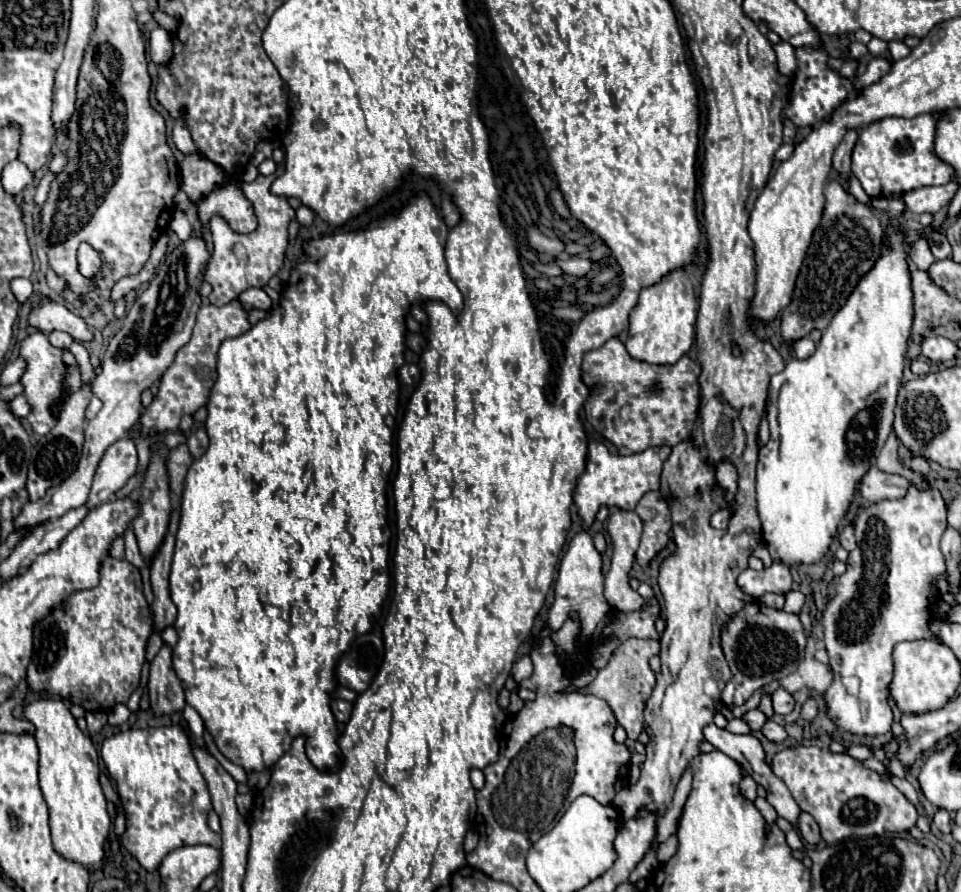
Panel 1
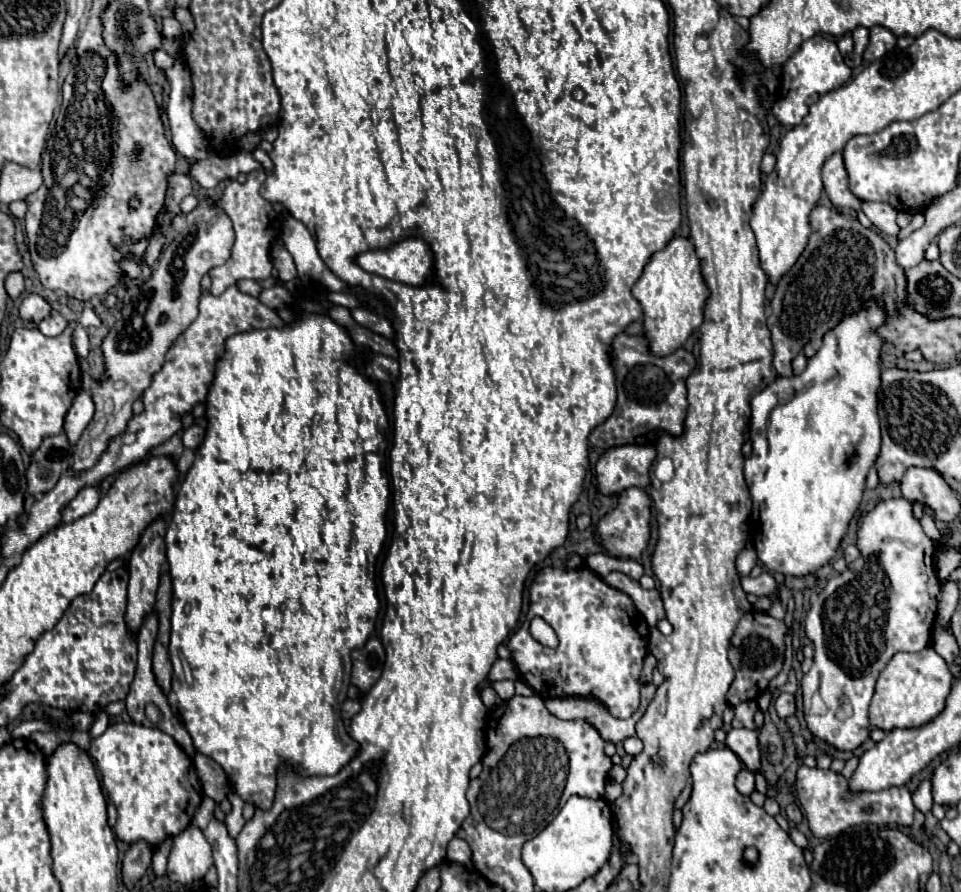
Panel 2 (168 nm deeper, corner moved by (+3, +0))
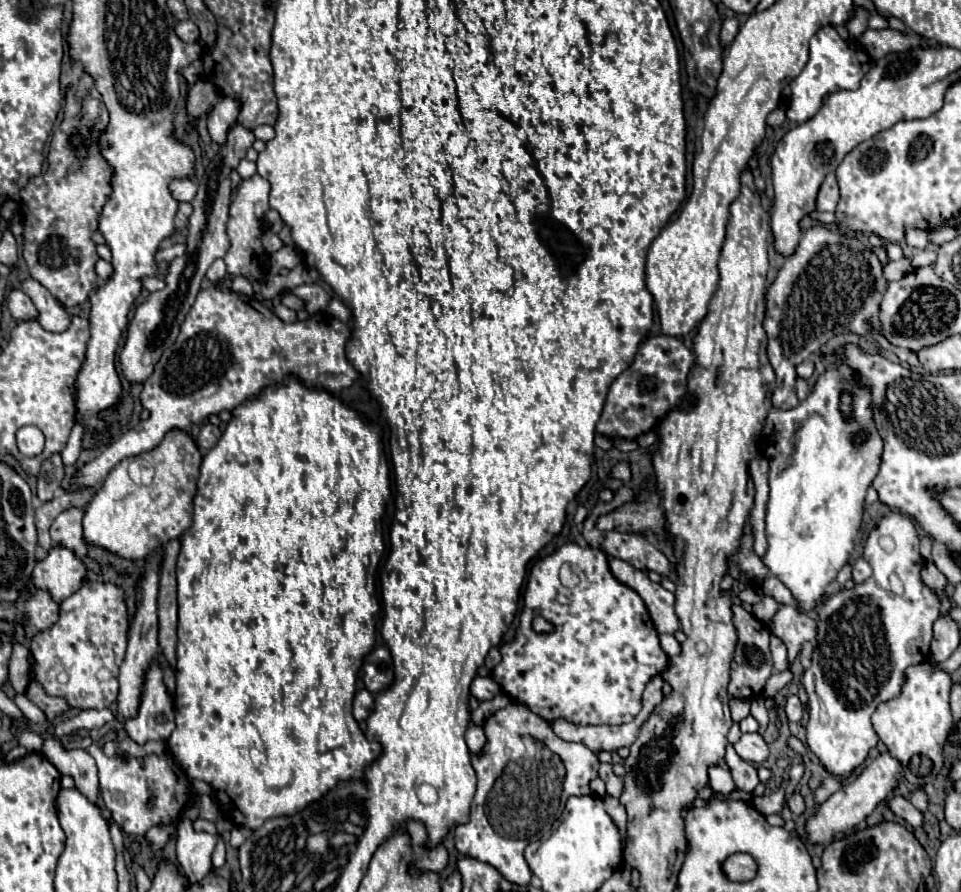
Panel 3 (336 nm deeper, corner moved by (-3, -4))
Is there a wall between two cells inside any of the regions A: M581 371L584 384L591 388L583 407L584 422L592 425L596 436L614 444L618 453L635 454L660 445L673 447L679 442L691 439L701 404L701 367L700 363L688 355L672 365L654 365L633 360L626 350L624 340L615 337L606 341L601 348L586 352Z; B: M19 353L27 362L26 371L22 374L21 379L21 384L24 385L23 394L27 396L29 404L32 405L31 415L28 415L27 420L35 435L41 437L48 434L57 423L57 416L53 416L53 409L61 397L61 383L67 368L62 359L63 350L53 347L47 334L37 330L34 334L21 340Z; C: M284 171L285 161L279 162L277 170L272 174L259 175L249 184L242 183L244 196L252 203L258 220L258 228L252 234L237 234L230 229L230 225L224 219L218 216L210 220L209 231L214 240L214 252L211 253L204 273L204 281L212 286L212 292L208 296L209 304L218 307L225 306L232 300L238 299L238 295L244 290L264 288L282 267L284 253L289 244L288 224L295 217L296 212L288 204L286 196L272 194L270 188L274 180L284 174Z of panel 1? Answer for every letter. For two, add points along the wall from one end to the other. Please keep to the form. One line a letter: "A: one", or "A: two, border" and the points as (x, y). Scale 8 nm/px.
A: one
B: one
C: one

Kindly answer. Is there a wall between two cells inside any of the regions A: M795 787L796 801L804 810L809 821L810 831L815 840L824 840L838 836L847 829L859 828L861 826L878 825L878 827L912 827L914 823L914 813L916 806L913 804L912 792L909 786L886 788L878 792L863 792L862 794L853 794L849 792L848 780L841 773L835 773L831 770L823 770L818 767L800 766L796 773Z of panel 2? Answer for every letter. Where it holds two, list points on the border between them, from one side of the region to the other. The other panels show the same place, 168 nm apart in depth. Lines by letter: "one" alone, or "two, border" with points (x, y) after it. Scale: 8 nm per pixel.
A: one

